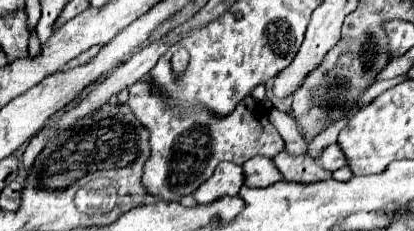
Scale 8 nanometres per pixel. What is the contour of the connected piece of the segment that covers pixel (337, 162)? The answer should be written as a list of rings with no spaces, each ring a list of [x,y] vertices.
[[[331,144],[331,146],[327,146],[327,148],[321,152],[319,164],[321,164],[325,170],[333,172],[333,170],[337,170],[337,168],[347,166],[347,160],[345,160],[345,156],[341,154],[339,144]]]

